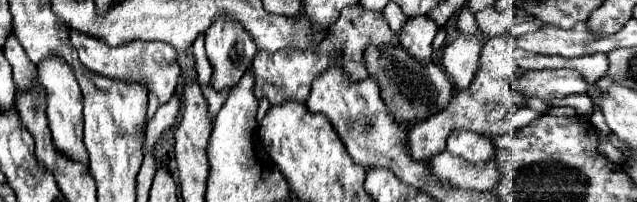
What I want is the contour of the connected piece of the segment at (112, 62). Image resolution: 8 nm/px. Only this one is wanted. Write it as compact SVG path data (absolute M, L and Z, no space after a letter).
M70 31L70 43L72 47L78 51L80 61L84 63L86 69L110 77L110 79L120 79L128 83L128 73L130 73L130 81L134 83L142 83L148 89L148 119L154 117L156 109L164 103L170 101L170 97L176 91L176 83L180 77L180 65L178 65L178 53L174 47L170 47L168 43L144 43L144 41L132 41L126 45L118 45L118 47L110 47L104 41L84 35L80 31Z

